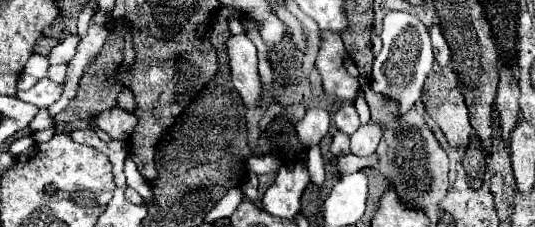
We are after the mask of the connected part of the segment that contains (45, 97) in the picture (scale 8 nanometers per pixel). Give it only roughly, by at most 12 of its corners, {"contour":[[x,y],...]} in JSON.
{"contour":[[39,80],[17,98],[49,108],[63,94],[63,84]]}

